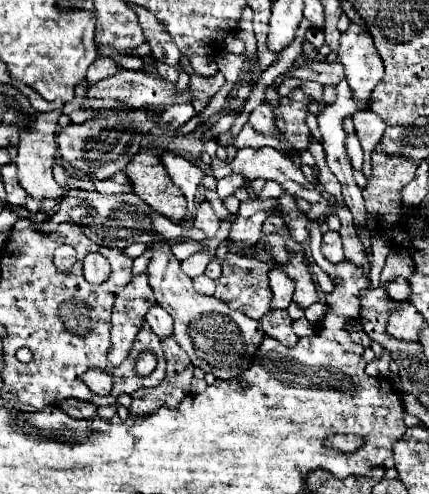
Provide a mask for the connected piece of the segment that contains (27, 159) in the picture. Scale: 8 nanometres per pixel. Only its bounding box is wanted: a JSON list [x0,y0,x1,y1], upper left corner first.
[16,111,62,203]

